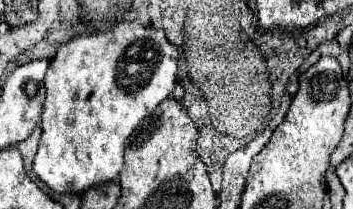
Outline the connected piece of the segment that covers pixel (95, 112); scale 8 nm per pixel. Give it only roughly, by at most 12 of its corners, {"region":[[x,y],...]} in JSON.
{"region":[[136,21],[60,45],[34,173],[118,179],[172,95],[176,45]]}

